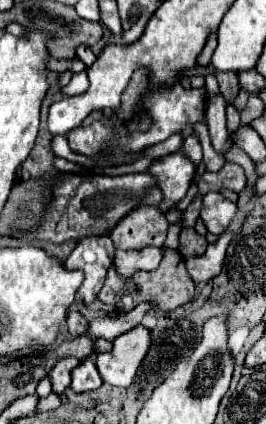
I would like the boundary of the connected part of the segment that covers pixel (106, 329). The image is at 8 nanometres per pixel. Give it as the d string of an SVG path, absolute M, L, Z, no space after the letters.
M138 305L130 313L118 313L118 317L108 317L108 315L106 317L96 317L96 319L90 321L86 335L92 341L94 339L100 339L100 337L112 341L120 333L126 333L130 327L136 327L142 321L142 317L144 317L144 313L148 309L152 309L152 307L150 305Z

